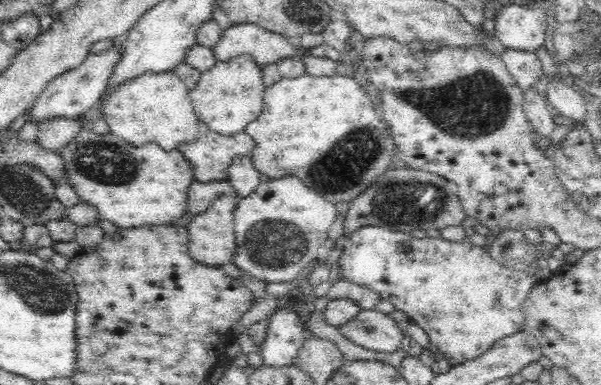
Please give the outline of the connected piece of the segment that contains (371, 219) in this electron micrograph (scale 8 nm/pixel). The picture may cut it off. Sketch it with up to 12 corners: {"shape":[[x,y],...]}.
{"shape":[[388,169],[350,202],[347,240],[370,225],[412,232],[462,226],[458,185]]}

